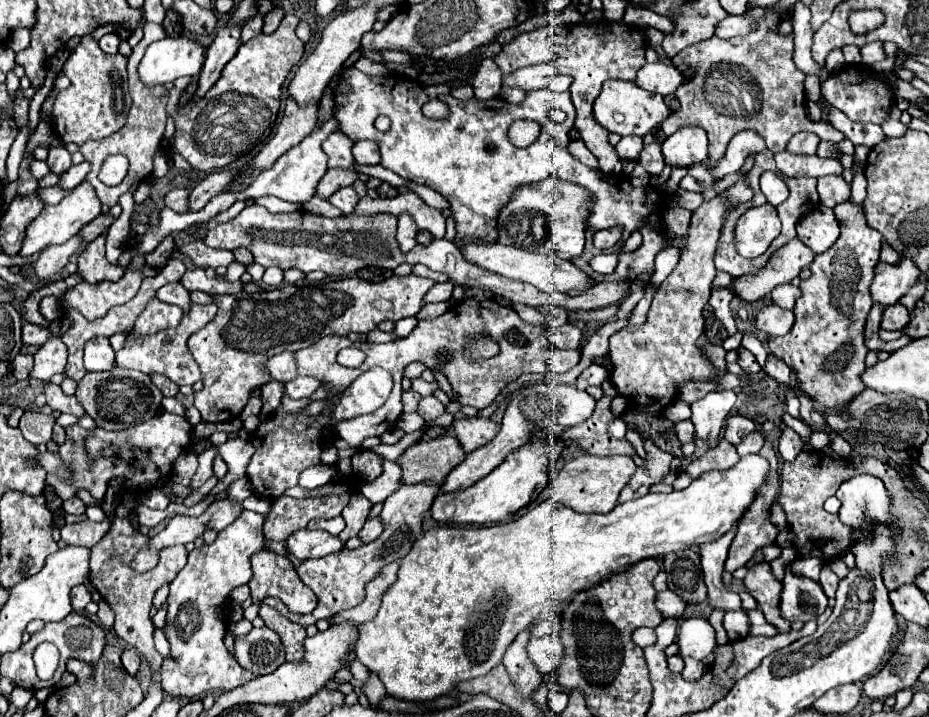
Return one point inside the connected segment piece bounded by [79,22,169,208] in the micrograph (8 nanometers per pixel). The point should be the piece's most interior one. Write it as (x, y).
(139, 140)

